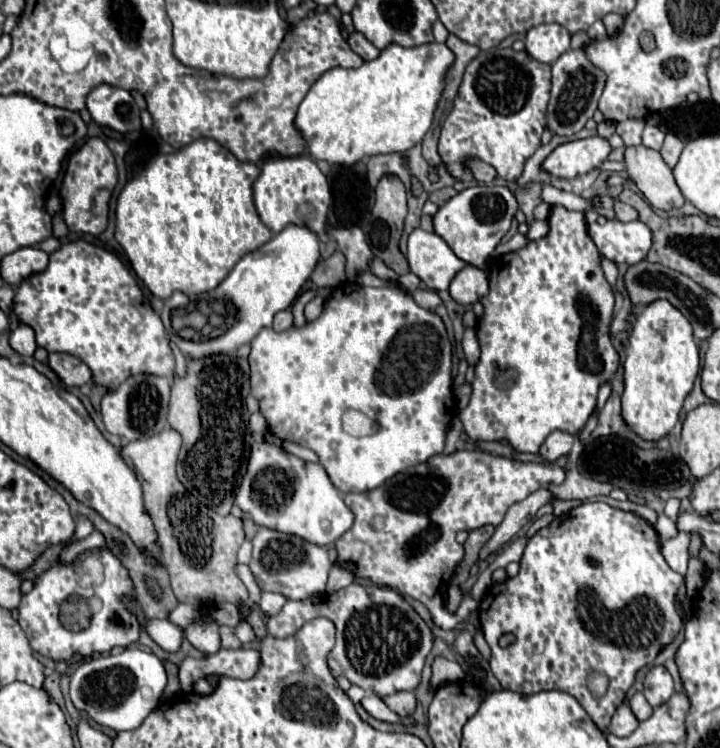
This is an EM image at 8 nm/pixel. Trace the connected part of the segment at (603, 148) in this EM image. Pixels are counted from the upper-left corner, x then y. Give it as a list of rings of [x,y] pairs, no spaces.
[[[594,135],[588,139],[564,143],[556,147],[544,161],[544,169],[556,177],[574,179],[576,175],[586,175],[598,169],[610,155],[612,147],[608,139]]]

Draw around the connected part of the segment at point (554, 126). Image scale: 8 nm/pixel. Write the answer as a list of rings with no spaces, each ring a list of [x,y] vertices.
[[[582,49],[566,51],[552,63],[552,93],[546,113],[546,127],[552,131],[552,135],[570,137],[584,129],[586,121],[592,119],[594,111],[598,109],[600,95],[606,87],[606,73],[598,67],[594,67],[586,57]]]

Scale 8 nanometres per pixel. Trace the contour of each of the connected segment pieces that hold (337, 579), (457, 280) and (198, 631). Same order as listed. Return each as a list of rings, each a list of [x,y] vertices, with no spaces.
[[[332,567],[330,569],[330,577],[328,577],[328,585],[326,585],[326,591],[328,593],[334,593],[342,587],[348,587],[350,583],[354,581],[354,575],[348,571],[348,569],[342,569],[342,567]]]
[[[466,265],[450,283],[450,295],[460,305],[472,305],[488,293],[488,273]]]
[[[208,621],[204,623],[204,627],[200,627],[200,623],[194,623],[194,625],[188,625],[184,631],[186,631],[188,641],[196,649],[204,653],[216,653],[220,649],[220,631],[216,623]]]

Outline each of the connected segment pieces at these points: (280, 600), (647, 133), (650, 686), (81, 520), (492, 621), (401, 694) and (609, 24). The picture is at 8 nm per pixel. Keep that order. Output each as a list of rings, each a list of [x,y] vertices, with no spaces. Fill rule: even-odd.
[[[262,593],[262,599],[260,599],[260,611],[266,613],[266,615],[276,615],[282,605],[286,603],[286,597],[280,595],[280,593]]]
[[[648,125],[648,127],[644,129],[644,133],[642,133],[642,145],[648,147],[648,149],[660,151],[660,149],[662,149],[662,143],[664,143],[664,133],[662,133],[658,127]]]
[[[654,667],[644,679],[644,697],[652,707],[664,705],[674,695],[674,681],[664,667]]]
[[[80,515],[80,517],[76,517],[76,531],[74,531],[74,539],[72,539],[72,541],[78,541],[78,539],[82,539],[82,537],[90,535],[92,531],[94,531],[92,521],[90,521],[88,517]]]
[[[584,503],[576,509],[572,509],[570,513],[554,519],[548,527],[540,529],[526,545],[524,549],[524,555],[522,555],[522,561],[520,561],[520,571],[516,577],[512,579],[506,579],[504,583],[498,583],[498,585],[492,585],[486,595],[482,597],[480,601],[480,625],[482,625],[482,631],[484,631],[484,637],[486,637],[486,643],[490,645],[492,649],[492,673],[496,675],[496,679],[500,681],[500,685],[504,689],[510,689],[514,693],[520,693],[520,695],[532,695],[532,693],[540,693],[540,691],[548,691],[548,689],[558,689],[558,691],[566,691],[570,693],[572,697],[576,697],[580,701],[580,705],[586,709],[586,713],[592,717],[592,721],[598,725],[600,731],[604,731],[608,727],[608,721],[612,719],[612,713],[616,711],[616,707],[620,703],[624,703],[626,699],[626,691],[634,685],[636,681],[636,673],[650,665],[658,653],[668,645],[672,643],[678,633],[682,631],[682,617],[678,615],[676,607],[674,607],[674,597],[676,597],[676,591],[682,583],[682,575],[674,573],[668,563],[664,561],[662,557],[662,551],[660,551],[660,537],[656,533],[656,529],[646,521],[642,519],[640,515],[636,513],[630,513],[630,511],[620,511],[620,509],[614,509],[606,503]],[[590,557],[598,557],[598,563],[592,565],[590,563]],[[502,633],[514,633],[516,635],[516,641],[510,643],[506,649],[498,647],[498,637]],[[590,671],[600,671],[600,673],[606,673],[608,679],[610,679],[610,687],[608,687],[608,693],[604,697],[594,697],[588,687],[586,687],[586,673]]]
[[[398,691],[394,695],[388,695],[388,697],[382,697],[382,701],[394,711],[398,713],[400,717],[406,717],[414,711],[416,707],[416,697],[412,691]]]
[[[616,13],[606,15],[602,21],[604,21],[604,27],[606,27],[608,35],[614,35],[614,33],[624,25],[624,17],[620,17],[620,15],[616,15]]]

